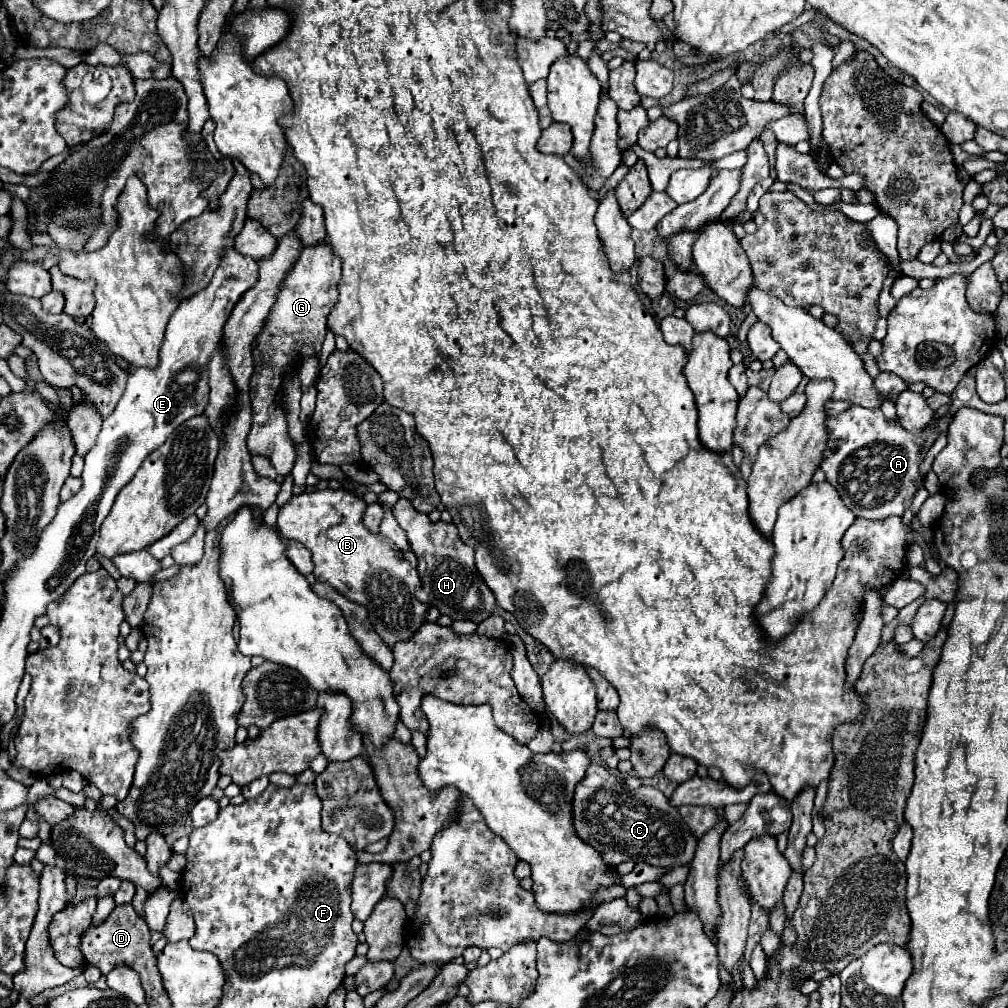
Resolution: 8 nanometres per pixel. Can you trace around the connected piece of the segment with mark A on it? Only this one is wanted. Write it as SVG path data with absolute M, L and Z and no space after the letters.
M851 406L847 412L827 420L827 448L823 452L821 470L825 478L839 492L841 500L855 512L857 518L883 520L889 516L903 516L911 506L913 496L921 484L919 478L919 446L933 430L929 424L919 436L903 430L899 420L889 422L881 410Z

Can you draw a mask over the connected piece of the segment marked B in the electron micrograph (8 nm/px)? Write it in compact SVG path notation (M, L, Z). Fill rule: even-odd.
M345 488L339 490L317 490L313 494L299 494L293 496L281 510L279 510L279 520L277 528L285 538L299 540L313 556L313 576L317 582L327 582L331 584L337 592L341 592L345 598L351 602L363 604L369 608L369 620L373 624L373 630L383 638L383 642L393 648L397 642L407 642L411 636L419 630L419 626L425 622L429 604L423 604L415 598L415 590L419 588L419 576L417 570L405 560L403 550L395 548L391 542L383 540L379 534L371 534L363 526L363 512L367 504L363 498L355 496L353 492L347 492Z

